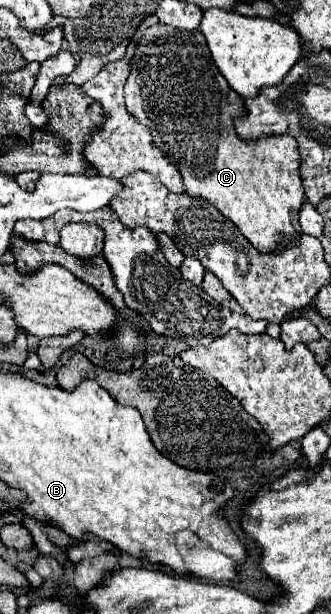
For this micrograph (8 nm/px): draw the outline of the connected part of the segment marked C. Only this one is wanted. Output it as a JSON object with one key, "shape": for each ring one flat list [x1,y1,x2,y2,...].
{"shape":[[156,24,144,30,136,44,136,54,130,62,132,72,124,88,126,108,136,120,150,128,154,142,180,170,186,194,210,200,262,254,284,248,286,240,290,238,300,238,302,230,298,212,304,204,304,188,300,180,298,144,292,136,240,140,234,130,234,118,246,114,244,104,240,96,236,96,236,92,228,88,228,82,224,80,224,76,220,76,214,62,210,64,210,52,200,30,184,32,166,24]]}

